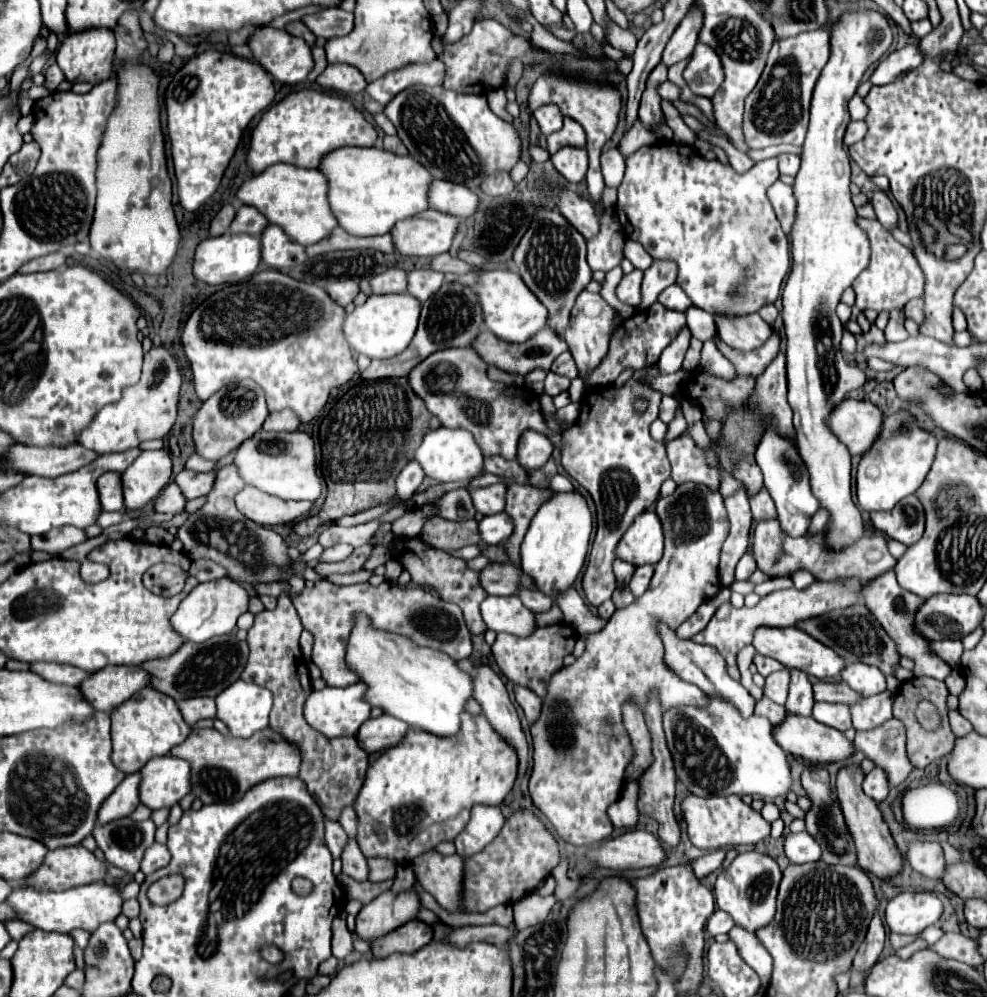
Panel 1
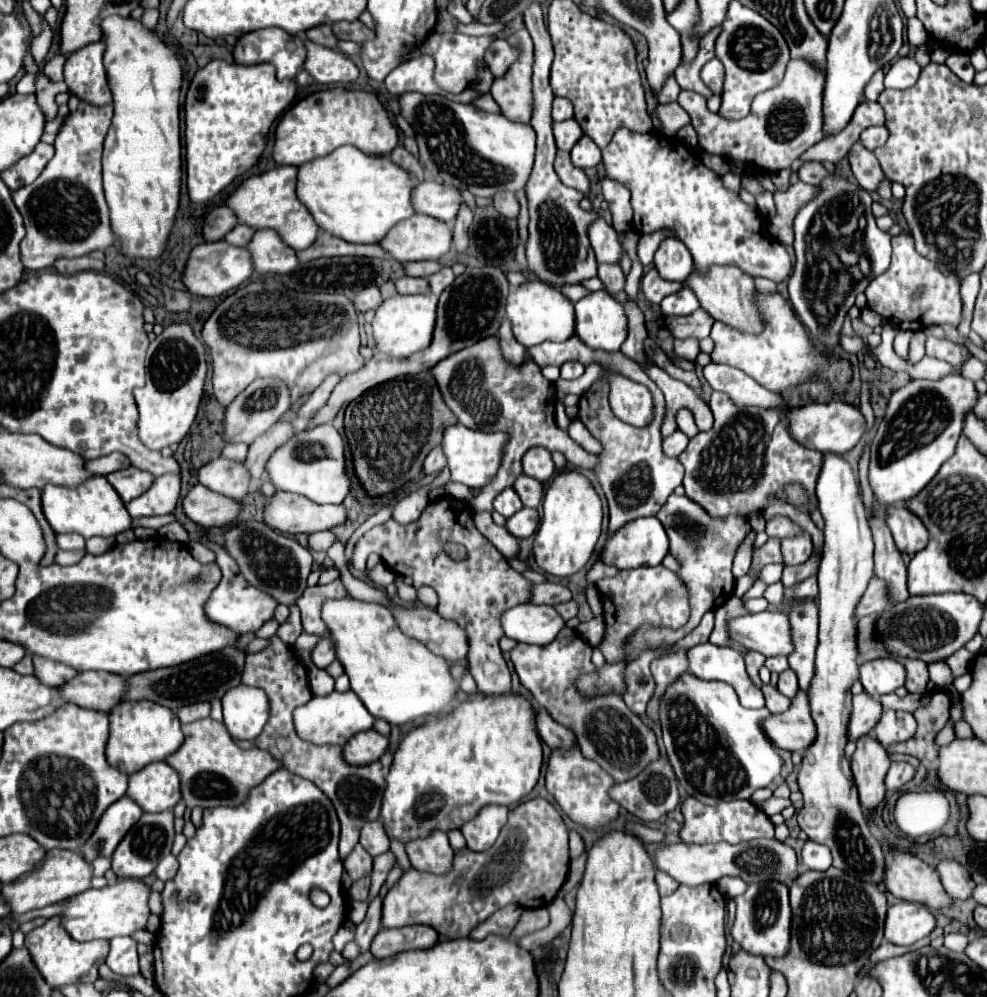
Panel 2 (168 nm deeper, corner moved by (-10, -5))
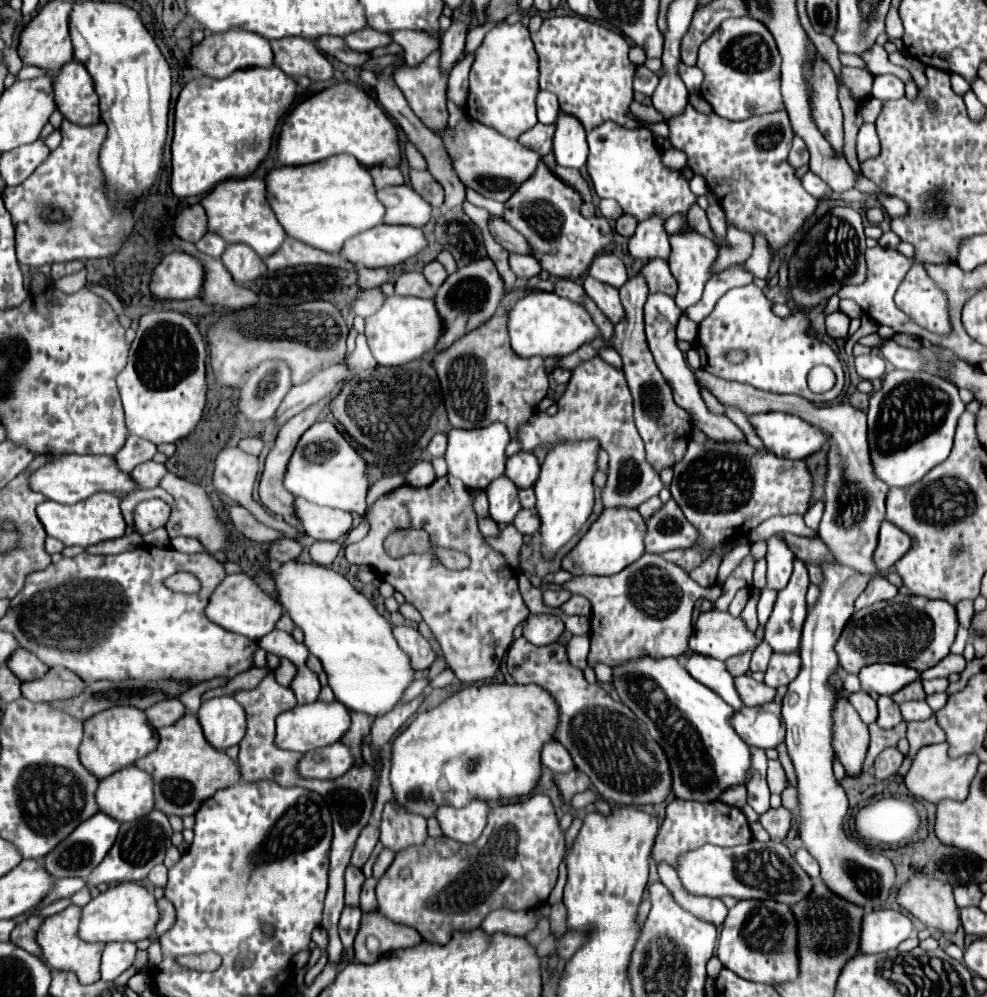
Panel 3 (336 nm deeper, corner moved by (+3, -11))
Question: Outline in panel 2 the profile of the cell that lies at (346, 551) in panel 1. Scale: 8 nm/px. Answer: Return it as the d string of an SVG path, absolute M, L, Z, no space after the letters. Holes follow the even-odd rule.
M444 496L436 502L428 502L418 522L400 526L388 520L368 530L354 546L352 566L360 572L366 570L368 554L376 552L392 570L414 580L414 588L428 584L438 594L438 614L446 620L454 620L468 634L468 664L470 674L478 684L478 692L484 696L504 696L510 692L510 670L498 648L498 640L504 636L500 626L500 614L512 606L528 602L530 580L512 570L506 558L476 530L472 512L466 502ZM444 544L466 546L466 558L454 560L446 554Z

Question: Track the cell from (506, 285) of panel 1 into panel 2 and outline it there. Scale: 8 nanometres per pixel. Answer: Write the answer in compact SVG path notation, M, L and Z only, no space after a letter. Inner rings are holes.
M536 278L526 280L518 288L514 288L506 298L506 316L512 324L514 338L530 348L536 344L542 344L544 340L556 340L562 342L570 336L574 336L574 306L572 302L560 294L556 288L546 286L544 282L536 282Z

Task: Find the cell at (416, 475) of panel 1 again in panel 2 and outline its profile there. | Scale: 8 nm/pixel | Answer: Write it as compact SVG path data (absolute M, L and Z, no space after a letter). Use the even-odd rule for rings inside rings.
M438 446L438 448L434 448L434 450L426 456L422 470L424 470L426 476L430 476L430 474L436 474L436 472L444 470L444 466L446 466L446 458L444 458L440 446Z

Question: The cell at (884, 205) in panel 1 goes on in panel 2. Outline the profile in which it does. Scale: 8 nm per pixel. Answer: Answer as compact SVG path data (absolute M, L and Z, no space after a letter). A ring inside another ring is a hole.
M856 142L850 150L850 164L852 164L852 172L858 180L858 184L862 188L866 188L866 192L878 192L880 184L886 180L886 174L882 172L878 160L874 158L874 154L866 148L860 146L860 142Z

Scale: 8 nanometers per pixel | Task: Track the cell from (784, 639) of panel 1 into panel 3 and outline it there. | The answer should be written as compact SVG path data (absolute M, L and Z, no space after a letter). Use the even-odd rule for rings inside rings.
M709 610L701 612L701 616L693 624L693 634L689 636L689 648L693 652L701 652L705 656L713 656L717 660L727 660L743 650L753 650L759 644L755 634L745 626L741 618L733 618L729 612L719 612L719 610Z

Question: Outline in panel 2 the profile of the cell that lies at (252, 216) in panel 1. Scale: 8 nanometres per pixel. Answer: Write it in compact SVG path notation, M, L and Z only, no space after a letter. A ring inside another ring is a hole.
M238 224L234 230L230 230L230 234L226 234L226 242L234 244L234 246L248 246L250 244L250 238L254 236L254 228L252 226L246 226L246 224Z

